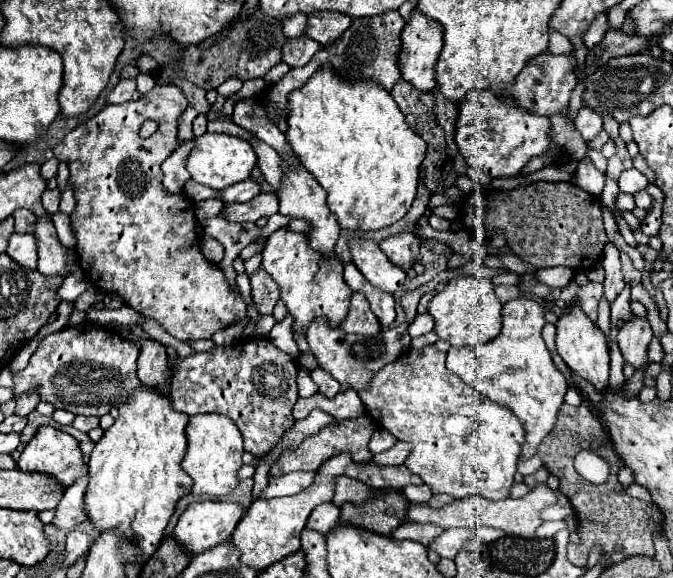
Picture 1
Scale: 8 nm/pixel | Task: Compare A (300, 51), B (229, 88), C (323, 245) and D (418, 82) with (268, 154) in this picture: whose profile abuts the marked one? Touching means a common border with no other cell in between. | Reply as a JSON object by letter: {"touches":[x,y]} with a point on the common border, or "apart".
{"A":"apart","B":"apart","C":{"touches":[280,181]},"D":"apart"}

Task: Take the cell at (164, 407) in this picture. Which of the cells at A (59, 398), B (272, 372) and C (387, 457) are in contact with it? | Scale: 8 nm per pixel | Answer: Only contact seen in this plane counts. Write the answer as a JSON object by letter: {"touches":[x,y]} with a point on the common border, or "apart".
{"A":{"touches":[130,393]},"B":{"touches":[175,408]},"C":"apart"}

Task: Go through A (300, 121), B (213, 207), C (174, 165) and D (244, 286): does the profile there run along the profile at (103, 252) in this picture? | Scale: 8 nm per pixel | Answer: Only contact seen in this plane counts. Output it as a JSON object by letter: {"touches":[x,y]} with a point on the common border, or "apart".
{"A":"apart","B":{"touches":[195,212]},"C":{"touches":[162,177]},"D":{"touches":[241,294]}}

